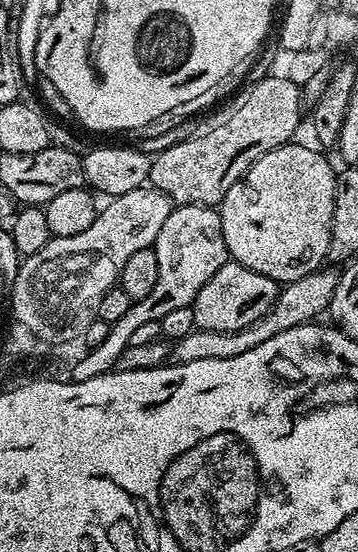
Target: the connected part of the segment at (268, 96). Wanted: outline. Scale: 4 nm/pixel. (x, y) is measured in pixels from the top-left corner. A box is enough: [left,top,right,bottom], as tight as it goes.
[148,74,302,206]

